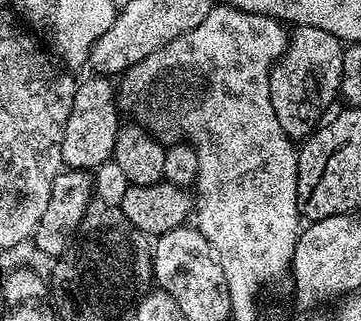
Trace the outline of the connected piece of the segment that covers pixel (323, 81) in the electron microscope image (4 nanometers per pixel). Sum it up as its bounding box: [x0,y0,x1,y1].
[269,26,344,140]

